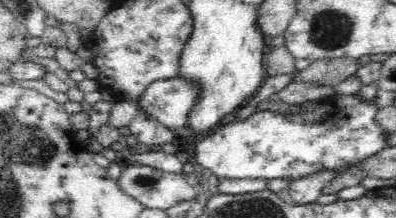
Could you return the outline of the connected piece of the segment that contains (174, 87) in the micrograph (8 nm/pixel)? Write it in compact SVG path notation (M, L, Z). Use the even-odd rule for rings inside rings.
M175 77L153 81L135 102L140 113L149 115L169 129L186 125L200 87Z

